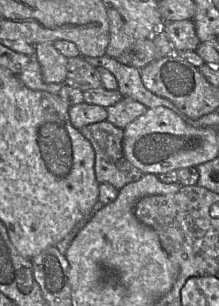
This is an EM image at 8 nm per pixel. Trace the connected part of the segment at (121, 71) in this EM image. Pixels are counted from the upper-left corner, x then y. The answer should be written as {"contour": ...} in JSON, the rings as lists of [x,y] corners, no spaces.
{"contour":[[[106,55],[101,57],[84,56],[83,58],[95,68],[103,67],[109,70],[116,78],[118,91],[123,97],[138,101],[147,108],[164,106],[174,111],[180,118],[185,116],[189,119],[189,116],[183,113],[171,101],[155,95],[144,86],[140,69],[124,65],[115,58]]]}

